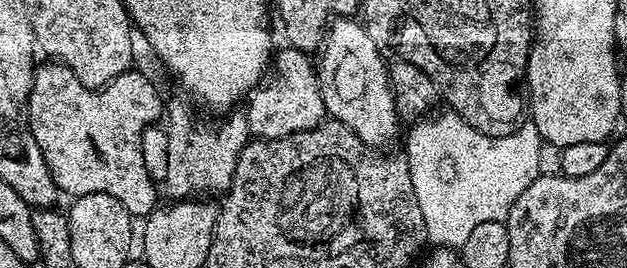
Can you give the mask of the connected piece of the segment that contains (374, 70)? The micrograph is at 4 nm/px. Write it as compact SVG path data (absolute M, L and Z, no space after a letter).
M338 18L329 25L328 31L325 33L325 41L320 48L320 55L322 54L322 61L319 59L316 64L316 75L318 78L318 85L320 86L320 94L324 98L324 106L326 107L326 115L329 119L339 120L346 129L355 134L370 145L371 148L378 150L386 144L398 132L398 124L400 125L400 117L396 110L396 102L394 101L394 92L390 89L390 70L388 67L388 60L385 60L383 49L376 46L376 42L372 42L372 38L366 33L365 27L357 19L354 18Z

